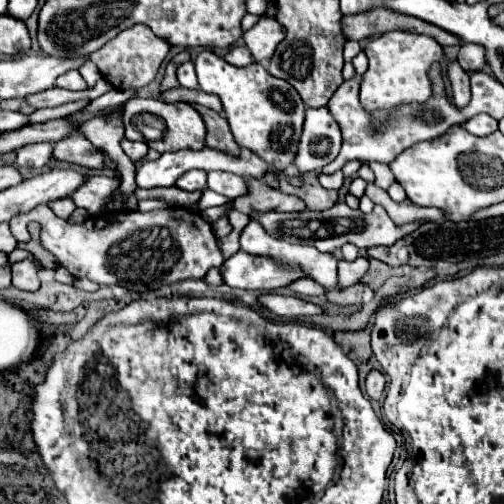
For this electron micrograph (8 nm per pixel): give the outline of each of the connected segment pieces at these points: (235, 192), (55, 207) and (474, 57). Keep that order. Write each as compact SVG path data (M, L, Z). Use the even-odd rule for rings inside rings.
M209 172L209 178L207 178L207 186L217 192L217 194L223 194L231 200L235 200L237 196L245 194L247 192L247 186L245 186L245 180L239 178L237 174L231 174L231 172Z
M61 198L61 200L55 200L55 202L51 202L51 206L49 206L53 212L57 212L57 216L59 218L69 218L71 216L71 212L75 210L75 204L69 200L69 198Z
M463 44L457 62L465 72L477 72L485 66L485 48L481 44Z

